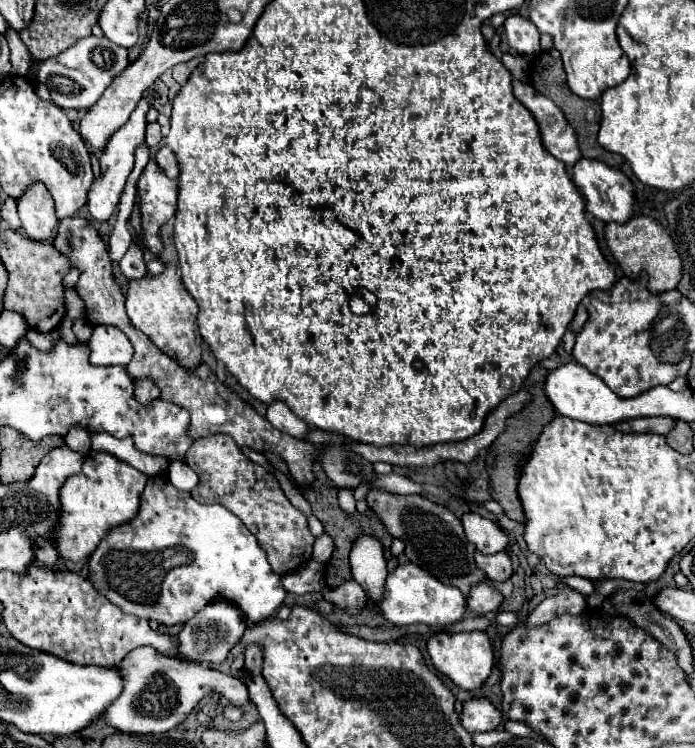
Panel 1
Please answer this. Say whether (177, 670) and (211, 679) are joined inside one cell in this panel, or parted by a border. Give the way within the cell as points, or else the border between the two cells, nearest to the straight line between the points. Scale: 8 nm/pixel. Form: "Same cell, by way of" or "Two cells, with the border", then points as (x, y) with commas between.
Same cell, by way of (194, 677)

